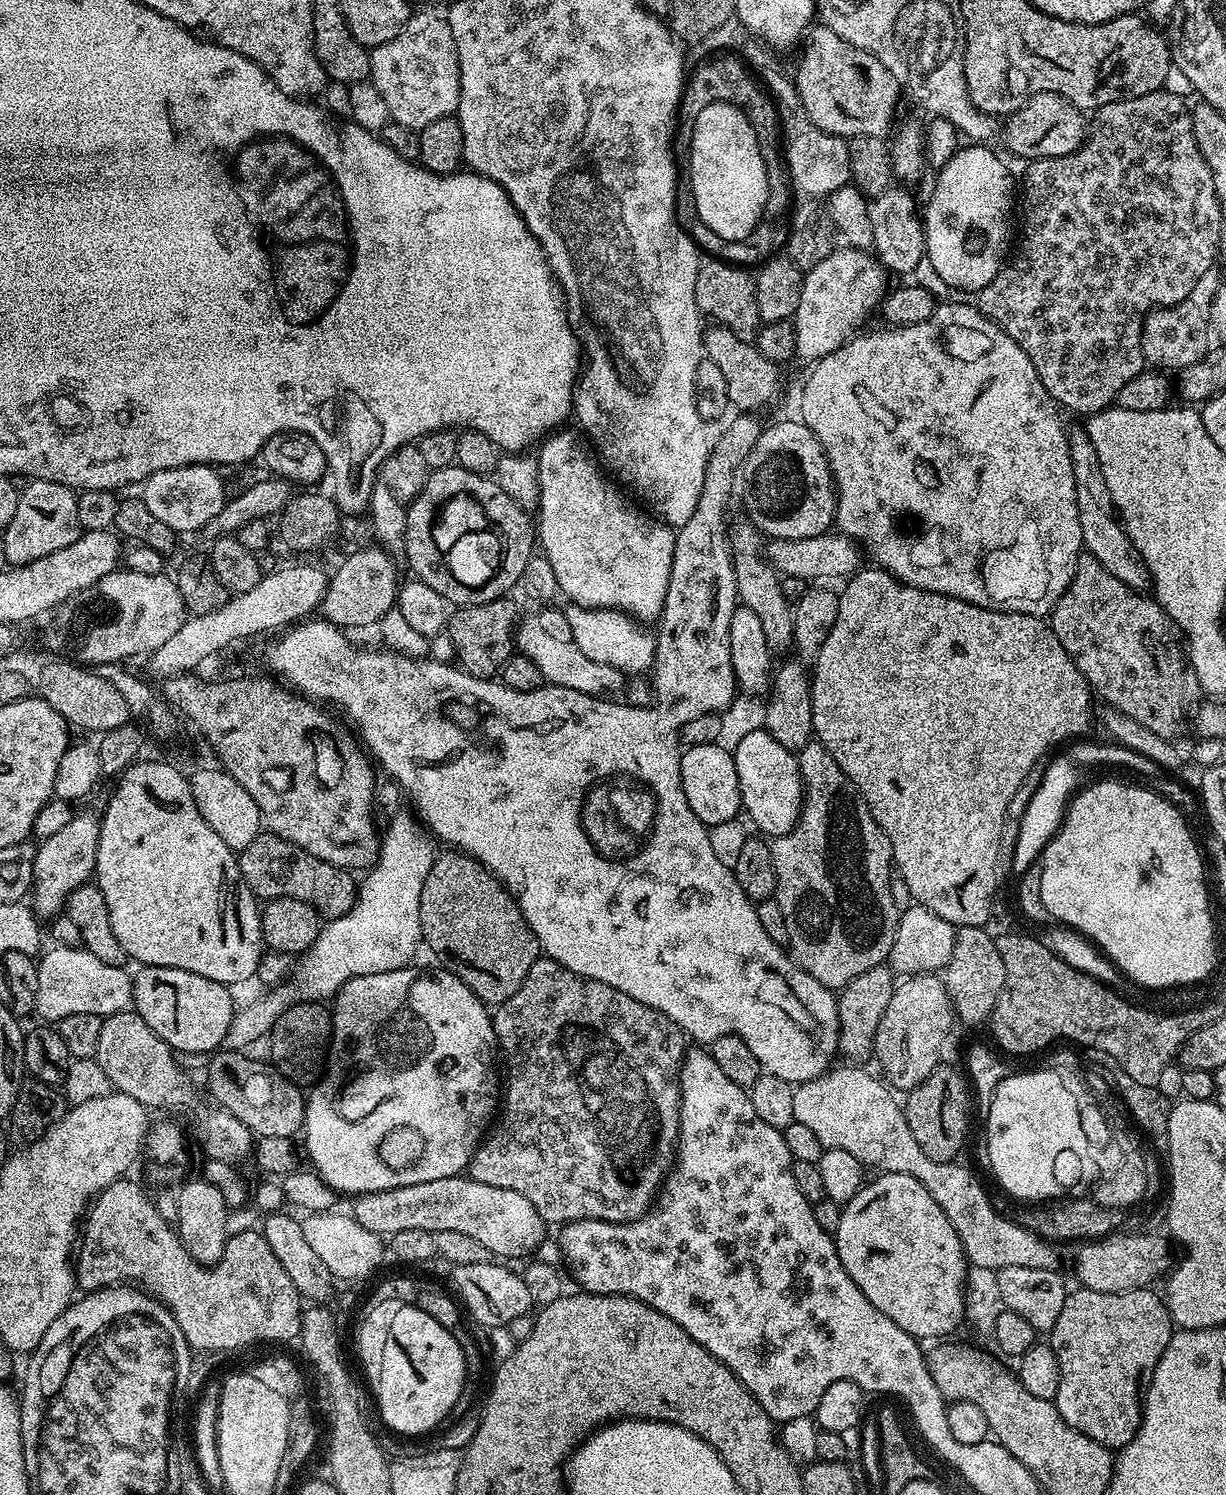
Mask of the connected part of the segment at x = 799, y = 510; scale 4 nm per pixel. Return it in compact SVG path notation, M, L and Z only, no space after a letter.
M799 419L780 420L777 424L772 424L761 431L758 442L754 442L754 446L748 451L744 457L742 465L742 480L744 476L744 508L748 511L747 523L752 525L757 532L772 540L781 540L782 538L814 538L815 536L825 535L833 527L834 517L836 514L836 501L834 499L834 485L832 483L832 474L828 471L828 460L824 457L822 446L818 442L818 438L814 438L814 434Z

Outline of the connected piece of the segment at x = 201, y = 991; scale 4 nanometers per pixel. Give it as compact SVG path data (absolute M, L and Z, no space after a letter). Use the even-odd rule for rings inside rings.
M140 966L132 976L131 1007L162 1038L172 1051L177 1054L183 1052L208 1052L212 1054L223 1045L226 1030L230 1030L234 1003L232 1004L233 989L226 984L219 984L210 978L202 978L202 974L190 974L190 970L178 970L166 966Z

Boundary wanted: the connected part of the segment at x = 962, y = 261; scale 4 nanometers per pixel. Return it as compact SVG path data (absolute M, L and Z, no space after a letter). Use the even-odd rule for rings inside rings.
M960 146L952 158L946 162L944 168L935 173L936 185L932 188L932 197L928 200L928 205L922 208L922 223L924 226L924 247L926 249L926 259L934 262L934 270L938 270L938 274L942 277L942 282L948 284L949 289L956 290L961 288L964 292L979 293L981 288L985 288L996 275L1000 273L1000 269L1006 263L1008 252L1008 219L1012 216L1012 176L1008 173L1008 168L991 152L988 146Z

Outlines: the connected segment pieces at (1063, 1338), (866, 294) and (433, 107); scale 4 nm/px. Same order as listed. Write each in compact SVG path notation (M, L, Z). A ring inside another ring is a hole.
M1151 1287L1129 1292L1077 1289L1069 1291L1062 1302L1062 1314L1050 1333L1060 1371L1054 1403L1071 1428L1094 1438L1103 1448L1119 1450L1140 1429L1142 1385L1170 1342L1172 1316L1163 1295Z
M847 246L837 247L818 266L807 269L794 317L795 355L815 362L857 335L865 327L864 319L883 305L890 288L888 279L889 273L871 251Z
M413 11L412 16L406 22L406 26L402 26L402 30L398 34L394 34L394 38L390 38L390 42L380 44L378 47L371 49L372 57L372 75L370 82L378 90L378 94L382 94L382 99L386 101L388 107L388 115L395 123L401 124L404 127L419 130L430 126L430 122L438 122L438 118L446 118L453 115L456 109L460 107L460 71L458 70L458 54L454 46L454 34L450 34L450 26L447 19L443 15L440 16L436 12L420 12Z

